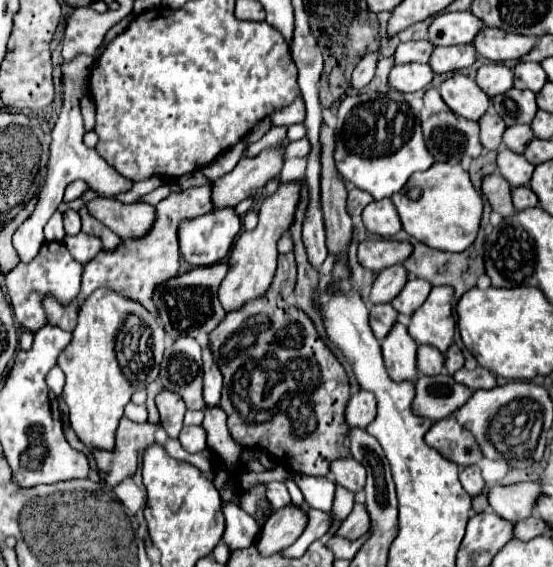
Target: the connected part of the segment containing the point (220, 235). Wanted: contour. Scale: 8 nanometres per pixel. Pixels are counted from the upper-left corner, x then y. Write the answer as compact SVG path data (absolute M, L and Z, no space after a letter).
M233 208L227 210L215 210L209 212L205 216L197 216L193 220L185 220L181 222L179 230L177 230L177 238L179 238L179 250L181 256L191 264L191 266L207 266L207 264L215 264L219 260L223 260L229 250L231 244L235 240L235 236L241 230L241 218L233 212Z

